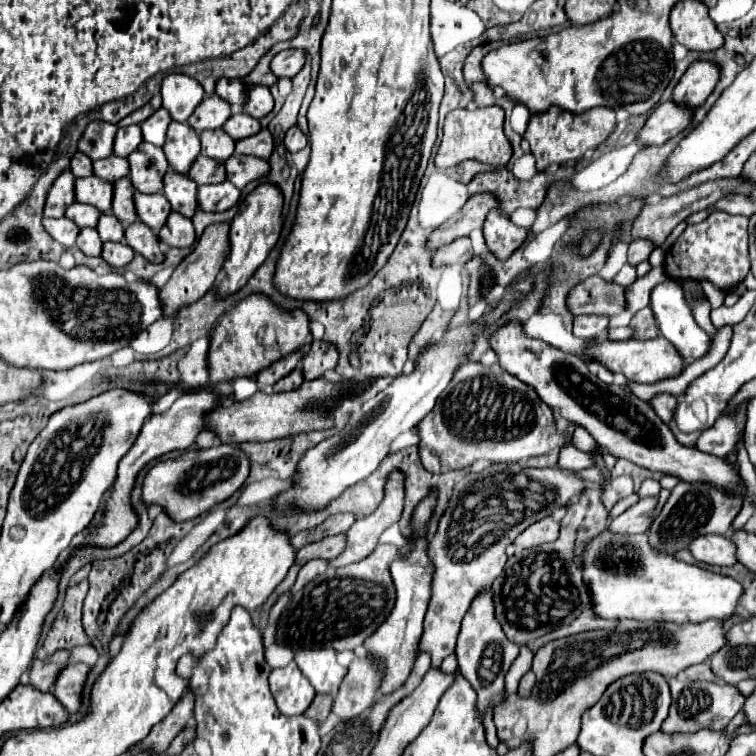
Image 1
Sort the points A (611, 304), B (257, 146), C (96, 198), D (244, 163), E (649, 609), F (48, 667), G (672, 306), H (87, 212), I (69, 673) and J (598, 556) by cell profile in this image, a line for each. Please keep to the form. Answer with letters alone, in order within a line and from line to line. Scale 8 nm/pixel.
A
B
C
D
E J
F
G
H
I

